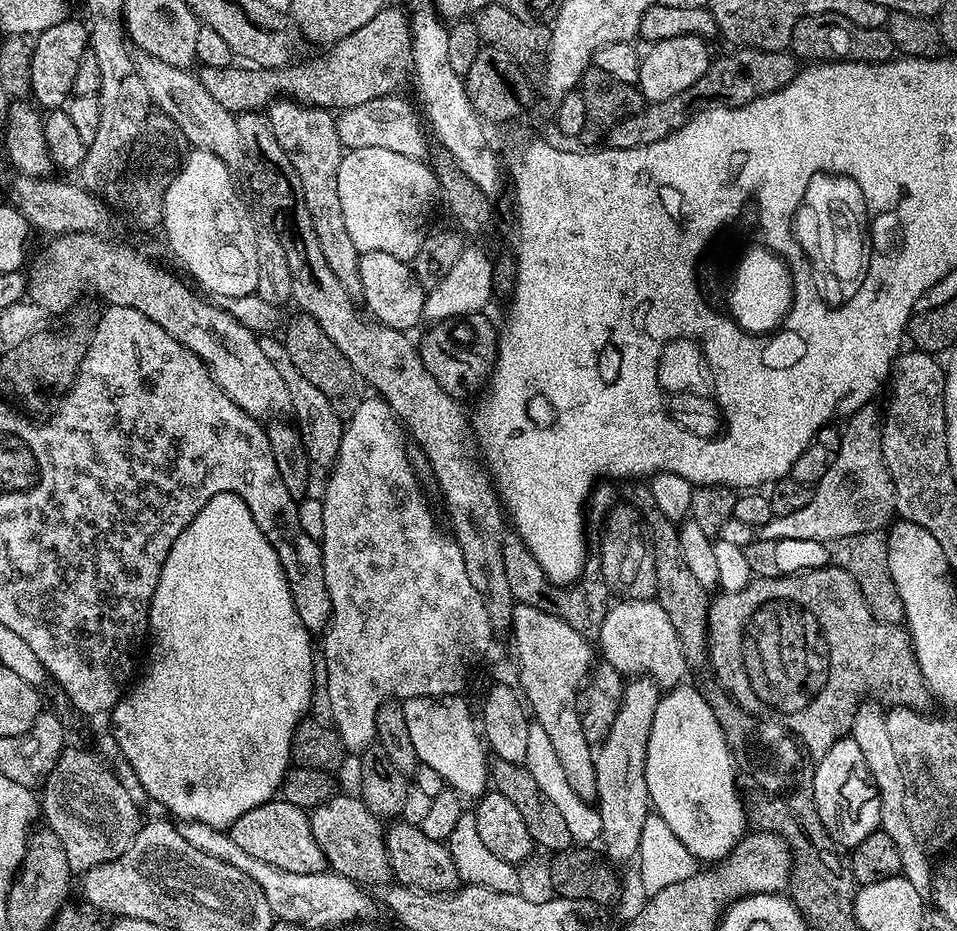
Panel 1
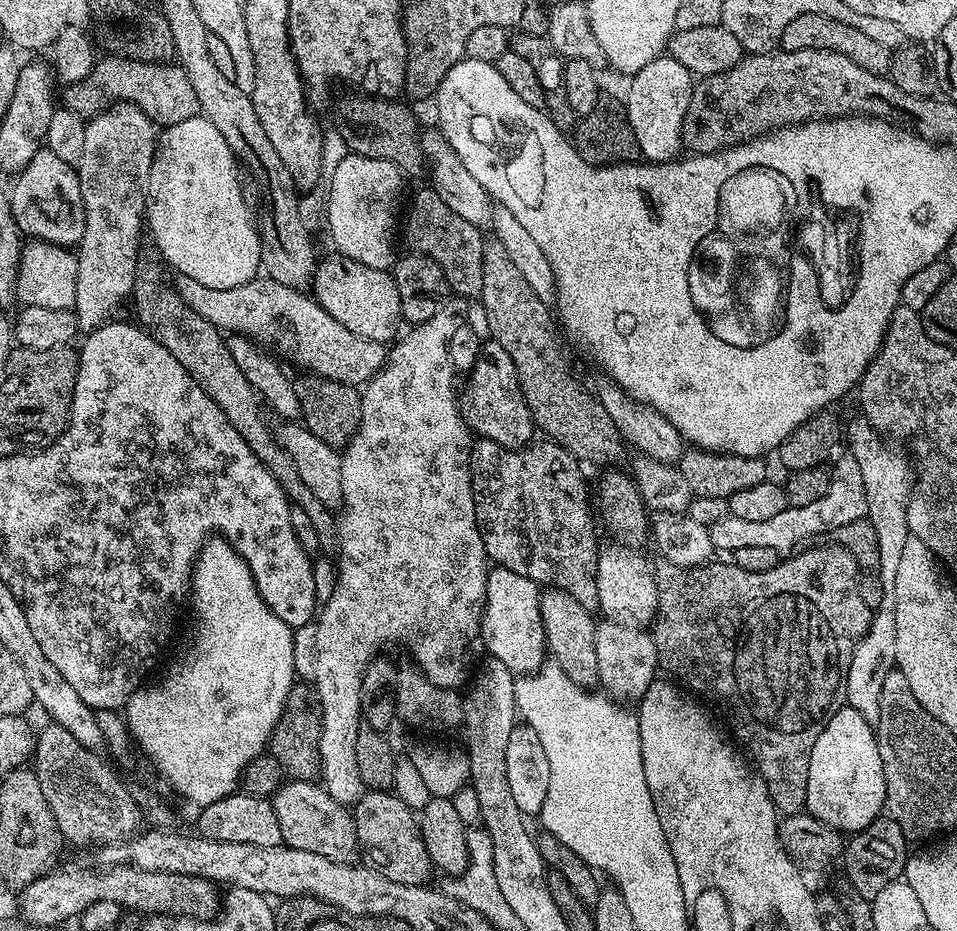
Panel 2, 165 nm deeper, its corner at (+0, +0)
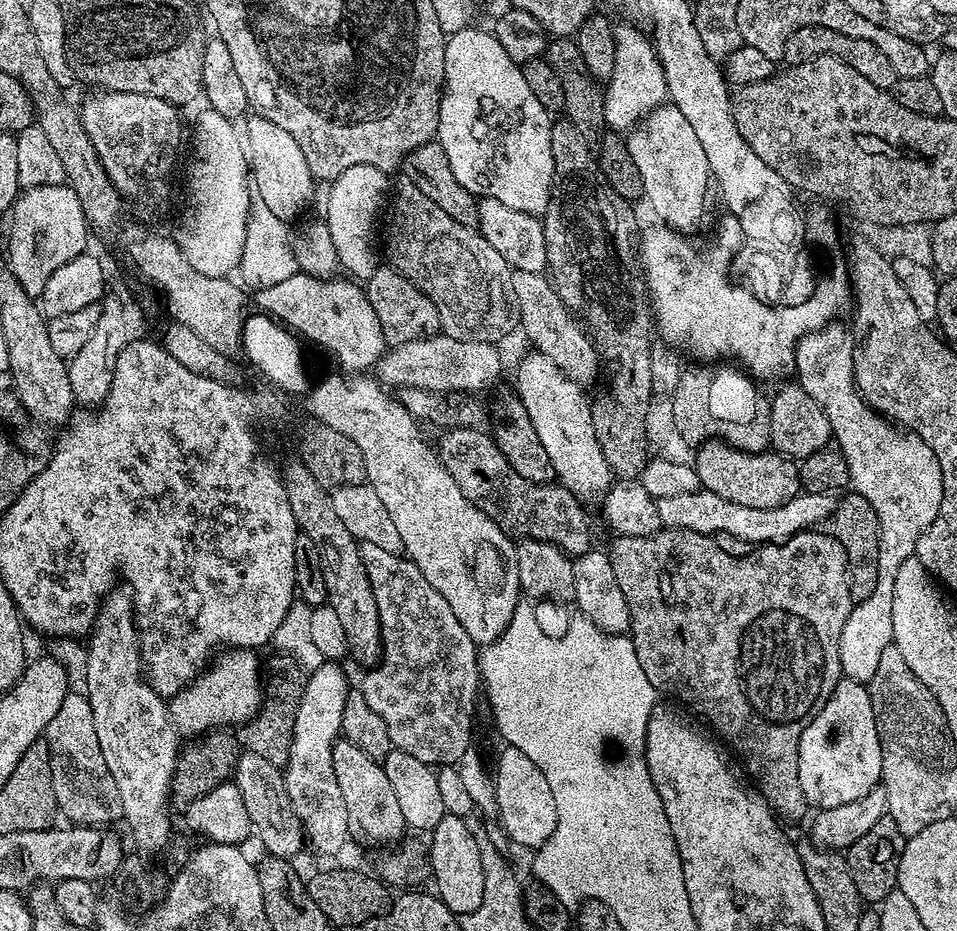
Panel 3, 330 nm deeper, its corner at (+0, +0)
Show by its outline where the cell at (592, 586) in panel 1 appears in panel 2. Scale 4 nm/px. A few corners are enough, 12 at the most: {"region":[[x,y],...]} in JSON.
{"region":[[473,443],[493,565],[596,610],[596,524],[561,444]]}

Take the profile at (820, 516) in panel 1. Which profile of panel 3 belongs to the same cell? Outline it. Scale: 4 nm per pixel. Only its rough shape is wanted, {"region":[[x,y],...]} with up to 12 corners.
{"region":[[701,490],[657,500],[664,528],[748,546],[823,525],[837,497],[801,491],[750,510]]}

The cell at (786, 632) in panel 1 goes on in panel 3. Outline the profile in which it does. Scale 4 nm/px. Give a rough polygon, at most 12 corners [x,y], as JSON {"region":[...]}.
{"region":[[827,531],[731,556],[617,535],[657,693],[712,723],[777,818],[841,682]]}

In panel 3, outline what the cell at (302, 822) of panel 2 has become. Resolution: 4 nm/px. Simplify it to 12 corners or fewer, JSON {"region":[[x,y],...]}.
{"region":[[241,751],[234,782],[255,839],[296,858],[304,826],[277,765]]}

